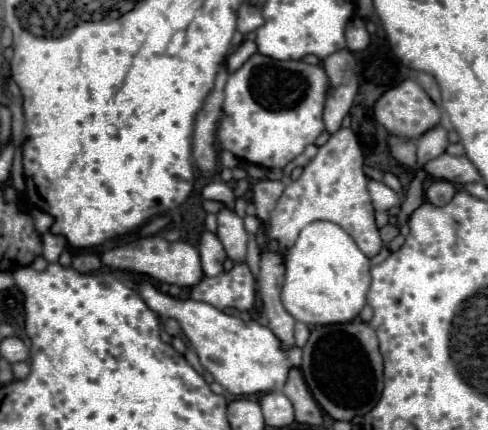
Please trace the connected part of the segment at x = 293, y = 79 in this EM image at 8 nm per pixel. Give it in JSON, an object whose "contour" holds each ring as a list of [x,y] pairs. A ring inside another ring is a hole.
{"contour":[[[256,53],[226,83],[224,123],[218,123],[218,139],[226,151],[244,163],[284,169],[324,131],[322,109],[326,93],[328,75],[320,65],[276,61]]]}

